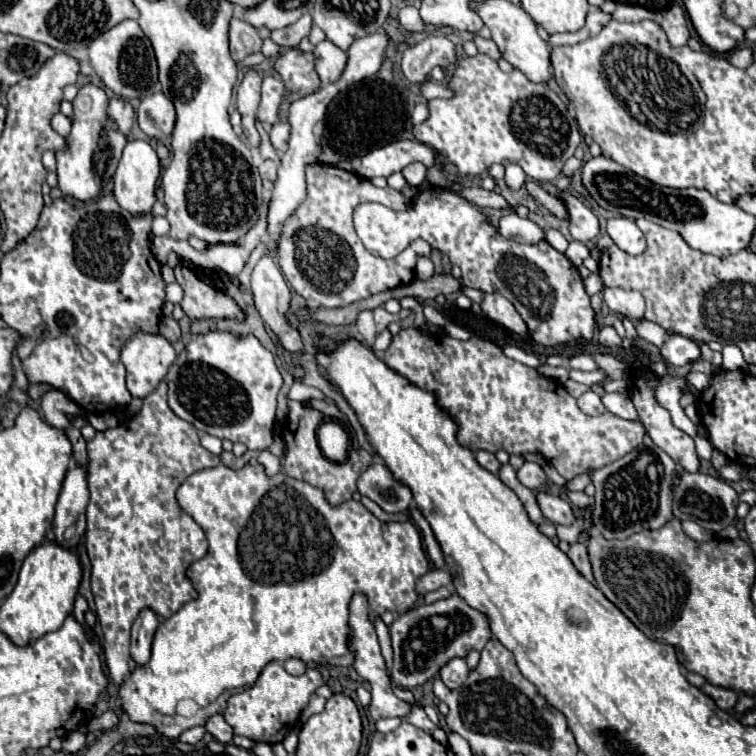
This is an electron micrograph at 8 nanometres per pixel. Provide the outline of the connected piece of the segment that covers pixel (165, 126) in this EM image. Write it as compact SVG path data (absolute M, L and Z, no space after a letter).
M162 92L142 98L138 106L138 124L144 134L156 140L164 140L172 134L174 120L174 104Z

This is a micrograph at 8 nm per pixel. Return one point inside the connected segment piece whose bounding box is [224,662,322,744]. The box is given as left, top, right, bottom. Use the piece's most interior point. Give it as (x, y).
(266, 712)

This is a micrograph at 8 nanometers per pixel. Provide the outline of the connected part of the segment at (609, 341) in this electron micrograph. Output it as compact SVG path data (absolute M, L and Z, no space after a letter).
M602 326L602 330L598 332L598 342L602 346L612 348L612 346L620 346L622 344L622 338L616 334L616 330L612 326Z

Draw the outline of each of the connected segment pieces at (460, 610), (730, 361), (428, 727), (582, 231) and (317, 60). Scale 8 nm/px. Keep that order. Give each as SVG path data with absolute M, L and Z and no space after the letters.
M458 594L434 604L422 604L404 612L390 628L394 648L394 684L414 690L434 678L438 670L454 656L466 656L470 650L482 650L492 638L488 620L482 612L470 608Z
M734 344L724 346L722 356L724 356L724 366L722 366L724 370L748 370L748 364L744 362L740 348L736 348Z
M412 706L412 724L428 734L434 734L434 730L436 730L432 720L426 716L426 712L420 706Z
M560 190L558 196L566 204L572 238L578 242L584 242L584 244L592 242L600 234L600 222L596 218L596 214L568 190Z
M324 40L314 48L314 66L320 78L320 84L336 82L346 66L346 52L336 48L332 42Z

